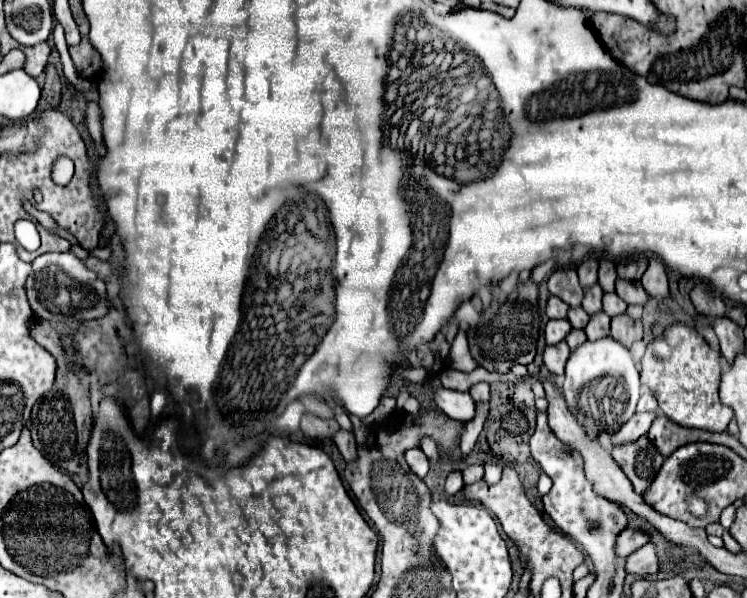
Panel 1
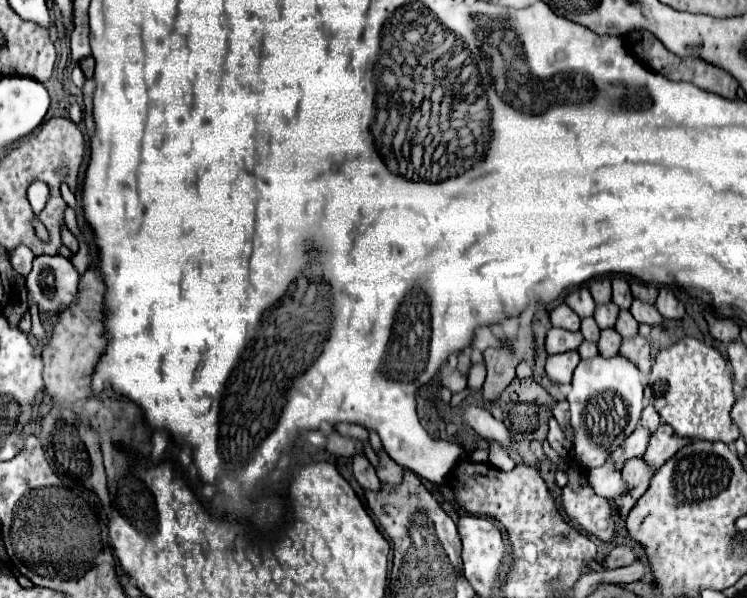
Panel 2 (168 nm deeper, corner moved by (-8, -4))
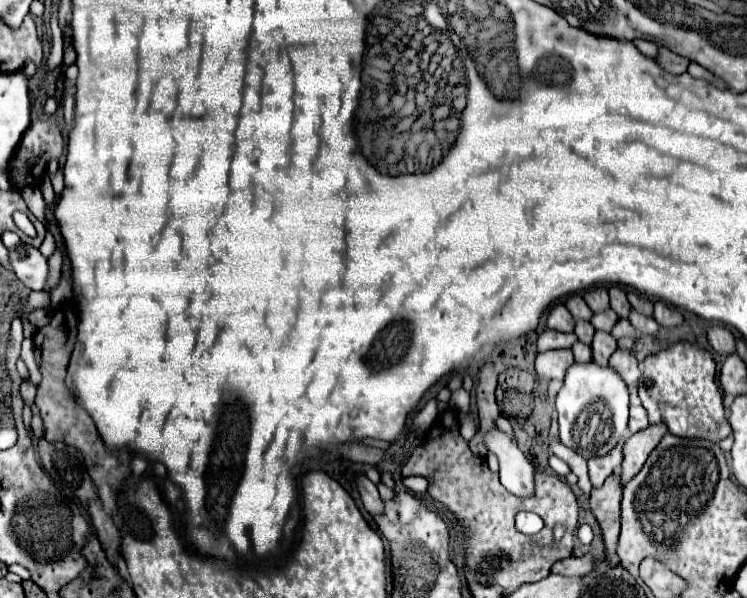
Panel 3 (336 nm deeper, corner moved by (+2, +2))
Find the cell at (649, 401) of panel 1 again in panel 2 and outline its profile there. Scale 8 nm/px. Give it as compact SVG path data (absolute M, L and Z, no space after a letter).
M646 406L646 408L642 410L642 420L640 420L640 424L642 424L644 428L648 428L650 432L656 432L656 428L660 426L660 416L658 416L658 412L654 410L654 406Z

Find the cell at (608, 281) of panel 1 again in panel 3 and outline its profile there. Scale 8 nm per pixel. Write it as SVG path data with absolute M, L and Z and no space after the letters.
M610 286L610 288L608 288L608 294L610 294L610 308L612 308L620 318L626 318L628 312L630 312L630 302L626 300L626 290L620 288L620 286Z

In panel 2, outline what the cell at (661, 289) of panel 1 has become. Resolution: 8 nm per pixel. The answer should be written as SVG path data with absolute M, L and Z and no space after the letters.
M660 288L660 294L658 294L658 300L656 300L656 308L658 312L666 318L666 320L682 320L684 318L684 306L676 300L676 296L666 290L666 288Z

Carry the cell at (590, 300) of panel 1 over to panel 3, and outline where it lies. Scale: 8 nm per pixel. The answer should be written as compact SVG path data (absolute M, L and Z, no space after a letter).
M608 308L608 310L604 310L604 312L594 314L590 322L592 322L592 326L594 326L596 330L610 332L610 330L612 330L612 326L616 324L616 320L618 320L618 314L616 314L612 308Z

